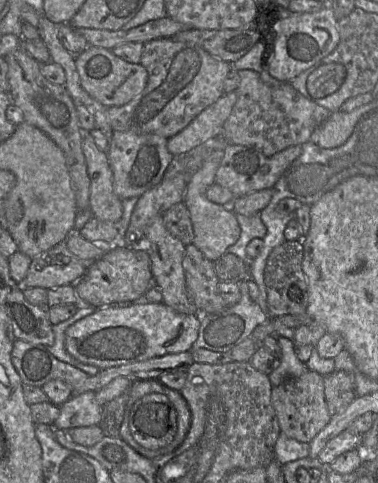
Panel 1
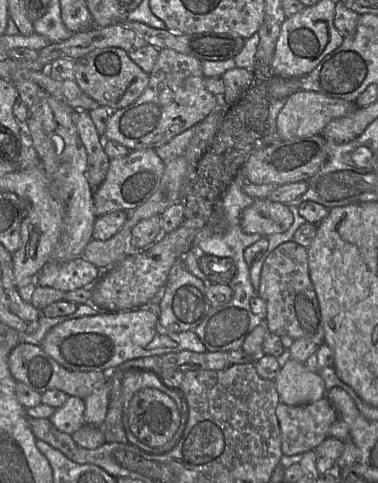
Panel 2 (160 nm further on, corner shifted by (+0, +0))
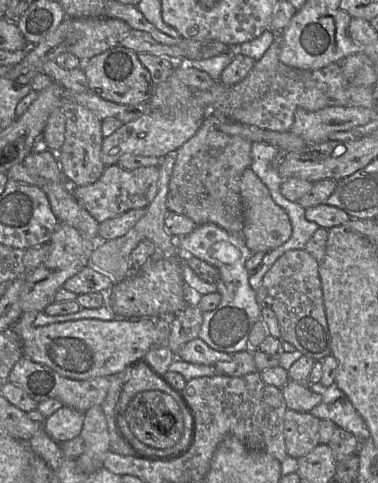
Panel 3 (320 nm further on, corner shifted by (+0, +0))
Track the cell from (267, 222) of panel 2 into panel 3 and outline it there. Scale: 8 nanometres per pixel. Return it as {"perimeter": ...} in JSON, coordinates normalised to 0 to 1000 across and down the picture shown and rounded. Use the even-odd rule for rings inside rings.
{"perimeter":[[[661,348],[640,360],[635,402],[646,437],[643,493],[669,524],[733,513],[767,493],[772,466],[759,439],[725,418],[709,389]]]}

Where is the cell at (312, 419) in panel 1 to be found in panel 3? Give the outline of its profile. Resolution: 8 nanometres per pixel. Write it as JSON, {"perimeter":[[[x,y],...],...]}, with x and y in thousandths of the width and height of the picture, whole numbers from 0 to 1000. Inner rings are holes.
{"perimeter":[[[759,847],[751,861],[751,911],[765,946],[791,950],[823,936],[844,917],[849,867],[817,853]]]}

